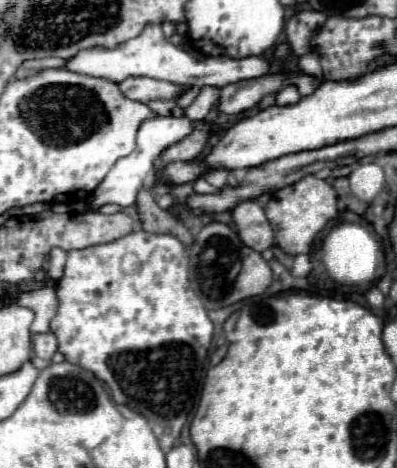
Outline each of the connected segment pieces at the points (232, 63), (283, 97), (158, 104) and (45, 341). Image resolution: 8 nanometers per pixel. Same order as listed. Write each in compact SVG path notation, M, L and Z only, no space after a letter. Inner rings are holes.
M147 25L143 33L131 41L125 41L123 45L117 45L115 49L81 49L75 57L67 59L63 69L83 73L89 77L101 77L107 81L121 83L127 77L153 77L153 79L163 79L171 83L183 83L183 85L213 85L213 87L225 87L233 85L239 81L263 77L269 73L271 61L265 57L245 57L245 59L229 59L229 57L203 57L195 59L183 49L175 47L169 37L161 31L161 25Z
M285 87L285 89L281 89L279 93L277 93L277 105L293 105L295 101L299 101L301 99L301 95L299 95L299 91L295 89L295 87Z
M167 100L150 101L147 105L150 109L153 109L157 115L169 115L169 113L171 113L171 109L175 107L175 103L173 103L173 101Z
M51 331L35 335L33 337L33 351L35 351L37 357L49 361L53 357L53 353L57 351L57 339L55 339L55 335Z

